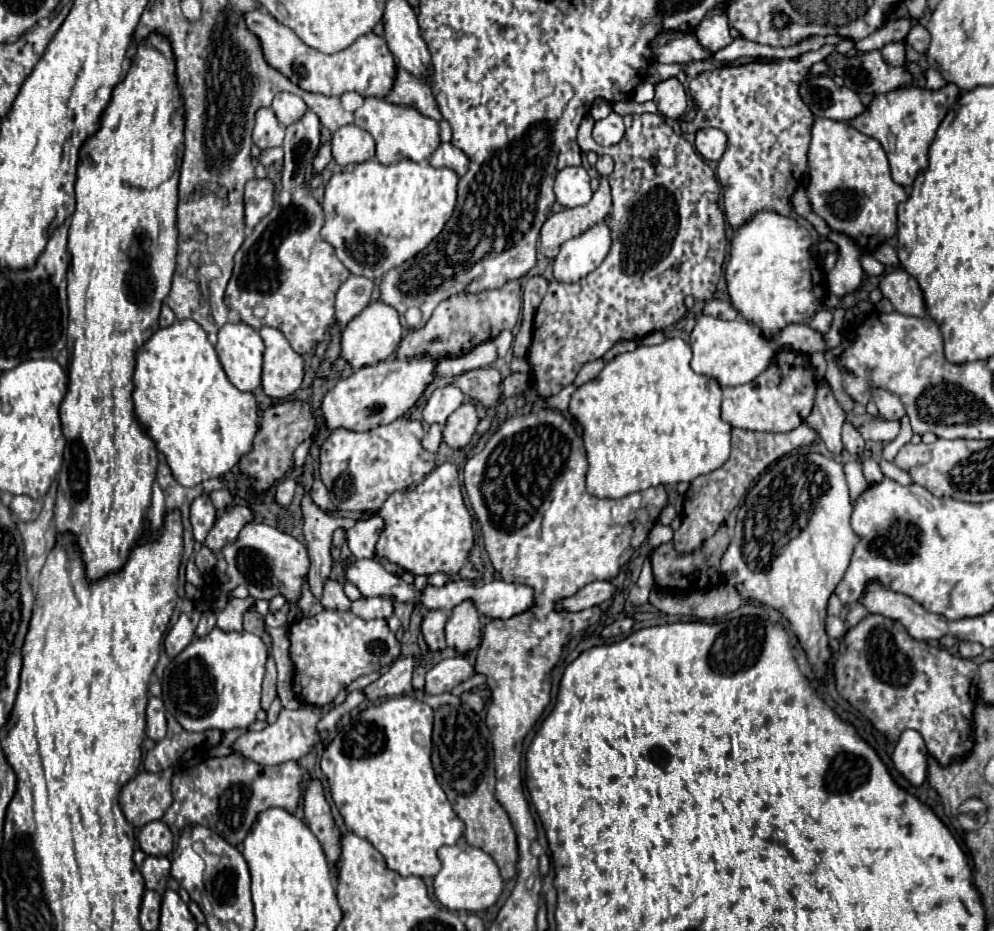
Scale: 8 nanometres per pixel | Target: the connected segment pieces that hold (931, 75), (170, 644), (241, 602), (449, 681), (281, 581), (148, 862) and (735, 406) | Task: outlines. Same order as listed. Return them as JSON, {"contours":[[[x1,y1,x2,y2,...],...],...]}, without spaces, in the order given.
{"contours":[[[930,67,930,69,924,73,924,77,926,77,926,87,928,87,928,89,940,89,940,87,946,85,944,77,942,77,934,67]],[[190,611,190,613,182,613,180,619,176,621,176,625,172,625,172,629,168,631,166,639,164,639,164,649,168,653,168,657,176,657,186,645,190,645,190,641,194,639,194,631,200,619,200,611]],[[252,597,246,599,230,599,222,613,218,613,218,627,224,631,240,631,242,629,242,615,248,607,256,601]],[[466,655,442,659,440,663,428,669,424,695,438,695,438,693,452,691,456,685,468,681,470,673,472,673,472,667]],[[248,523,242,527,240,535,234,543,226,545,222,549,224,559,228,563,226,579,222,581,224,591,232,591,238,585,246,585,250,595,254,599,266,599,270,601,276,595,286,597,290,603,288,611,288,625,300,619,300,595,302,595,302,583,310,569,310,557,308,547,300,541,296,541,292,535,278,531,276,527,264,525,264,523]],[[146,857,142,863,142,877,148,889,164,893,170,877,170,861,166,857]],[[778,353,772,365,754,381,722,389,722,419,740,429,750,431,790,431,806,421,814,405,816,379,812,365,802,353]]]}

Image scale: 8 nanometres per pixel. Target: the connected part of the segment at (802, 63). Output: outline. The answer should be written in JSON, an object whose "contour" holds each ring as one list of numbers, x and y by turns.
{"contour":[[824,45,818,51,808,51,800,59,782,59,778,63,748,63,738,67,718,67,712,71,702,71,696,79,690,81,690,97,696,105,696,117,690,123,680,121,682,133,696,133,704,127,722,129,728,135,726,155,718,161,718,181,722,185,722,205,724,215,730,227,736,231,744,221,750,221,758,211,774,211,780,215,790,215,790,197,794,189,800,185,802,175,808,167,808,145,810,145,810,129,814,123,814,115,804,105,798,95,798,85,804,77,808,77,808,69,812,63,822,61,830,55,836,45]]}

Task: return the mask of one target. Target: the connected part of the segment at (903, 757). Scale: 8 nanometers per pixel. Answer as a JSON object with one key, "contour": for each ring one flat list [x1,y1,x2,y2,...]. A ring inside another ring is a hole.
{"contour":[[906,729,898,741,896,749,892,753,892,761,896,769,912,783,912,785,922,785,926,779,926,745,920,733,914,729]]}

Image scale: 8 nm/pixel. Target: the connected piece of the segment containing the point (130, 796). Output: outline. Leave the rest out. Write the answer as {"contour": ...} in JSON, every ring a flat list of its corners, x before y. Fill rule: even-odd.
{"contour":[[172,769,162,773,142,771,124,785,120,791,120,807,134,827,140,829,150,821,162,819,164,811,172,805,170,779]]}

